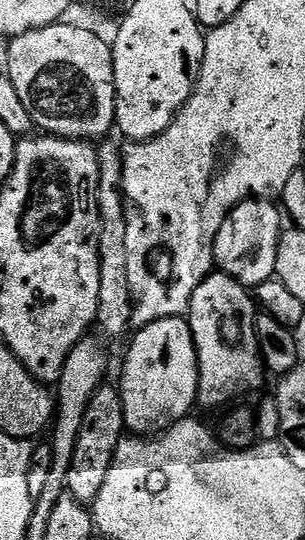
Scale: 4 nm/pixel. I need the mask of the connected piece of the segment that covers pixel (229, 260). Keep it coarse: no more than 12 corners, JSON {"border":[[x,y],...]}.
{"border":[[272,199],[222,221],[215,266],[249,289],[273,278],[282,234]]}

